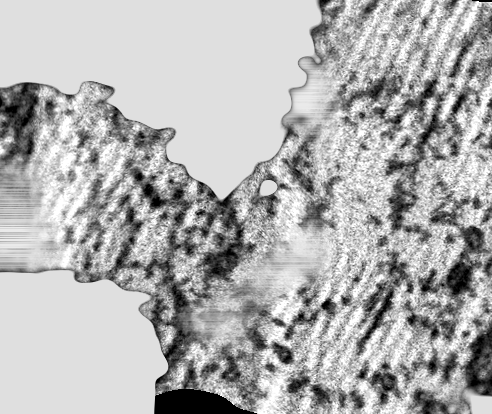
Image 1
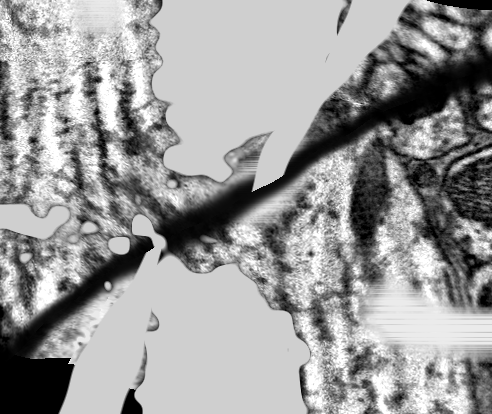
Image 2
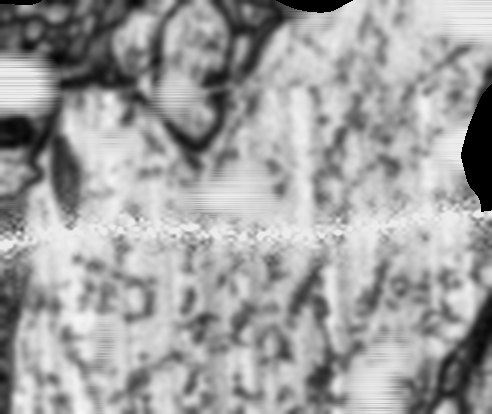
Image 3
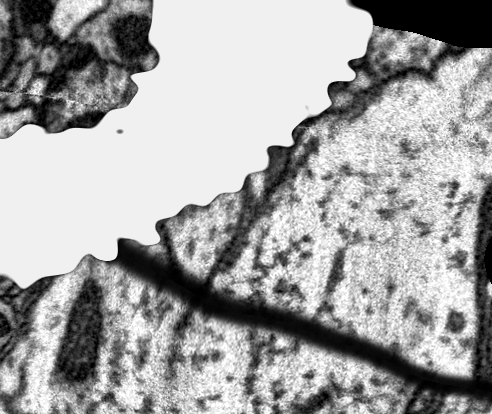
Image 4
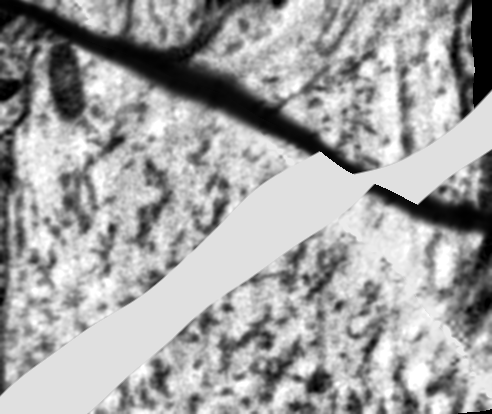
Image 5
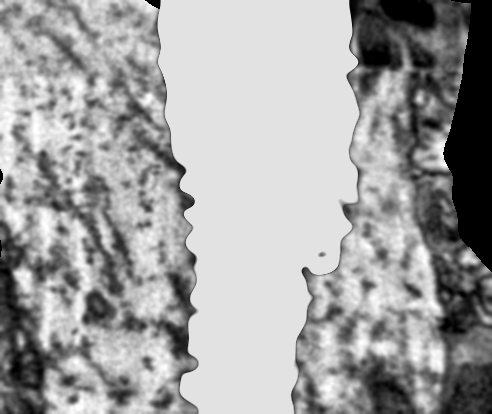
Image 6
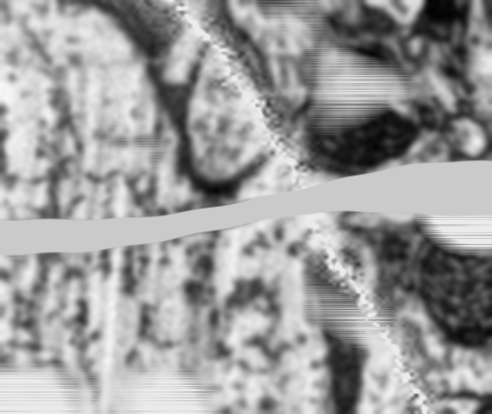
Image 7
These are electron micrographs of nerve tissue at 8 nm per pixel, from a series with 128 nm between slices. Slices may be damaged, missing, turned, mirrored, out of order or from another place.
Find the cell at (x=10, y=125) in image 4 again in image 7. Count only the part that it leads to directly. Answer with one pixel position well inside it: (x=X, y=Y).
(x=469, y=138)

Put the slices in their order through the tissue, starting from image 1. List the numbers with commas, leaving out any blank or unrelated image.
1, 6, 5, 3, 2, 7, 4

